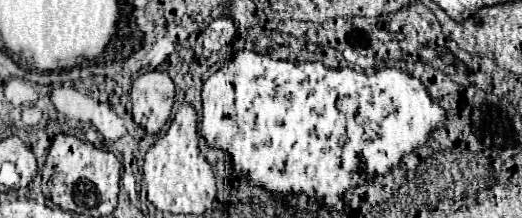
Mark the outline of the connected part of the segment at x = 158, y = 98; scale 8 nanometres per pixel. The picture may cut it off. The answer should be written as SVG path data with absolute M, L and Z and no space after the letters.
M146 72L132 82L130 90L134 120L156 134L170 118L174 102L174 84L166 72Z

